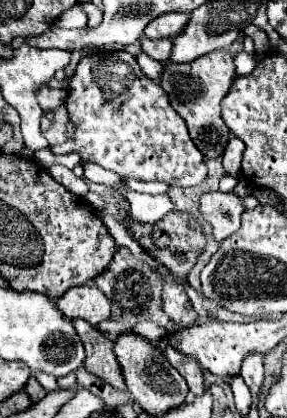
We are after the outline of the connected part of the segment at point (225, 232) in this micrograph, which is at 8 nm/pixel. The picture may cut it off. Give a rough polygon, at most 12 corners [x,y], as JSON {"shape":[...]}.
{"shape":[[205,193],[199,201],[213,239],[241,227],[243,201],[235,193]]}

